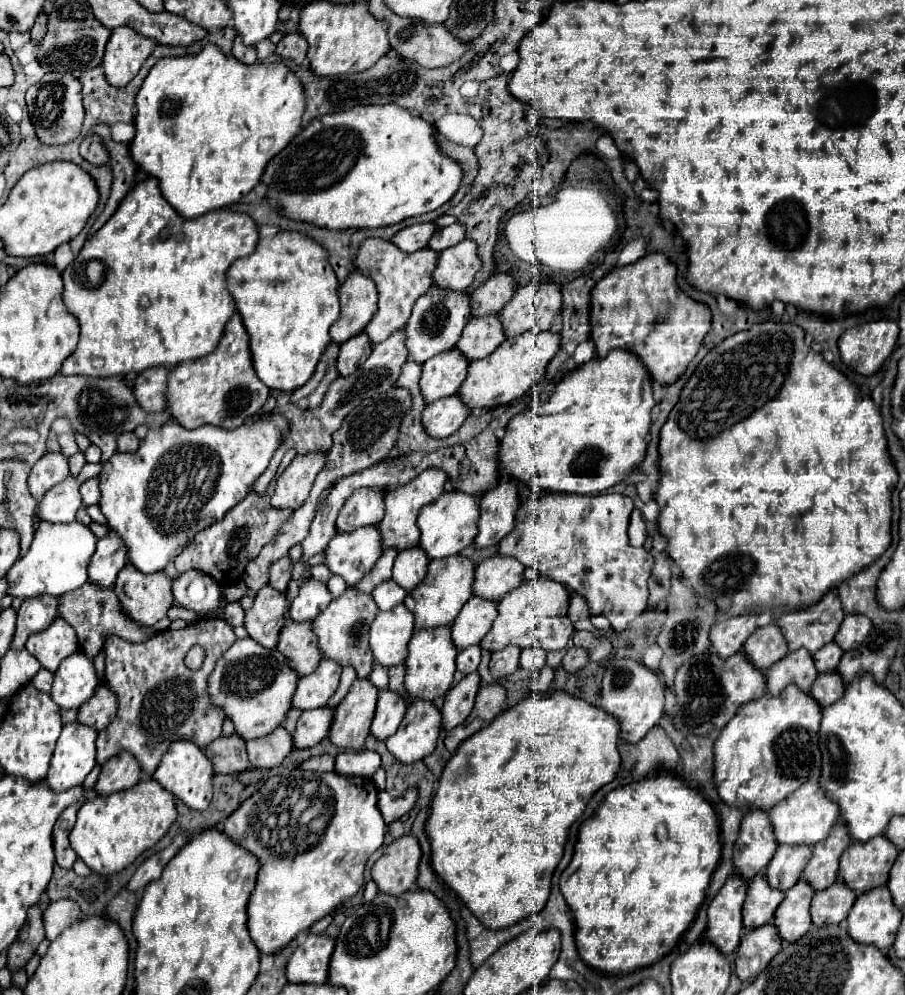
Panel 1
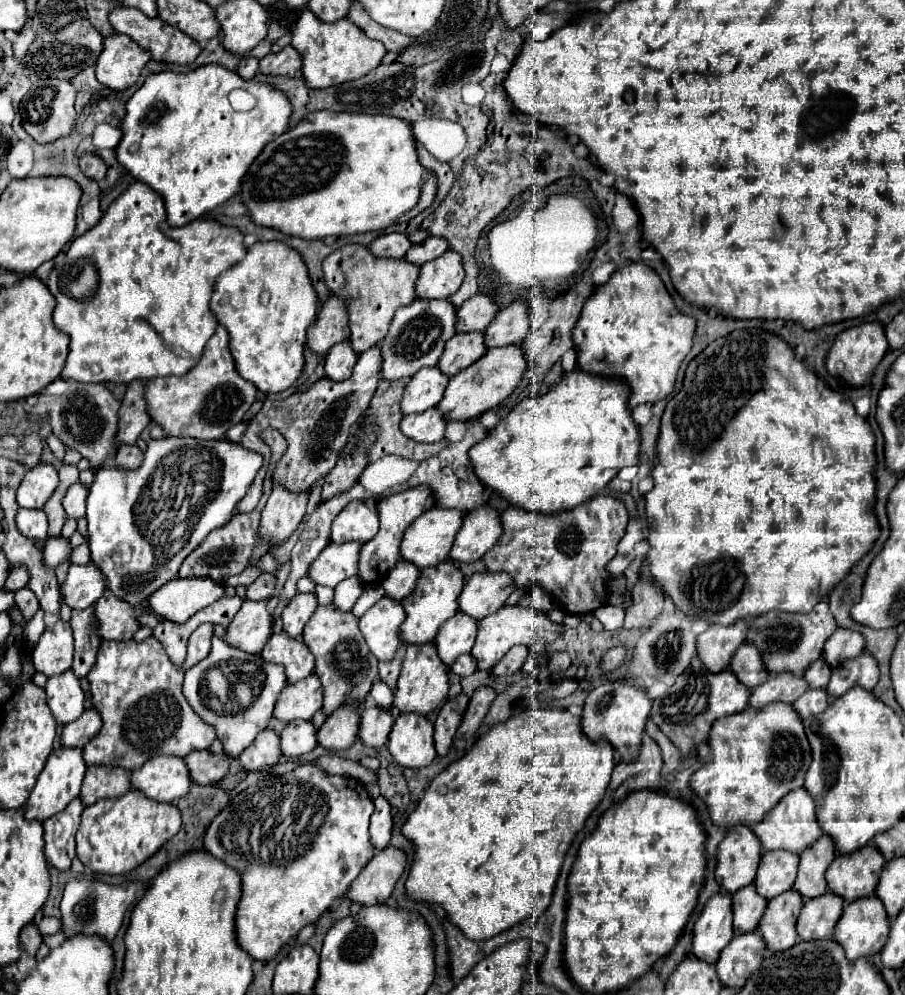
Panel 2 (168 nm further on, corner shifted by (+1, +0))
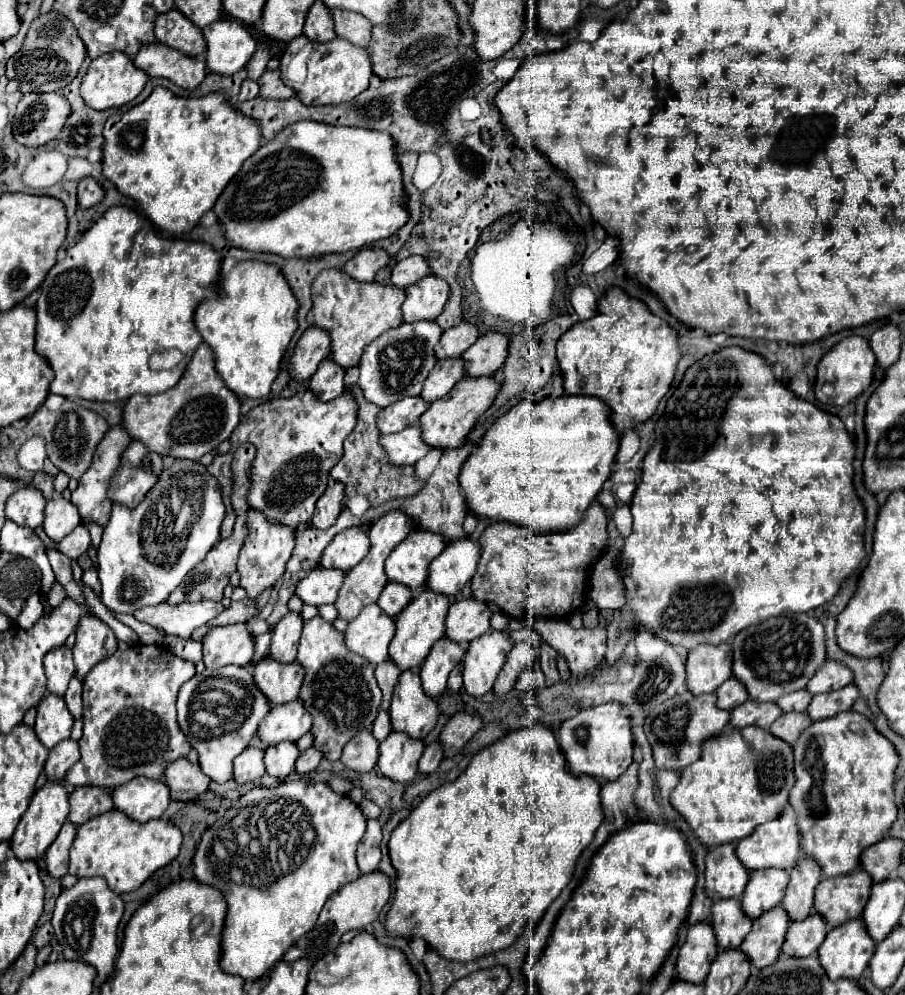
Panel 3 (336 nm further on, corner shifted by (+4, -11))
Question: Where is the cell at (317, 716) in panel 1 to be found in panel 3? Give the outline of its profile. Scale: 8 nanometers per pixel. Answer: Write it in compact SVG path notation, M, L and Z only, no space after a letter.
M279 742L265 750L265 768L269 776L285 778L295 768L295 760L299 758L299 748L295 742Z

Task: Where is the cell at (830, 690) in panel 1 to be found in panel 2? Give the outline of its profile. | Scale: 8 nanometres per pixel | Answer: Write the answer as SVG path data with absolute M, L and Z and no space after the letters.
M808 689L802 697L798 697L798 701L794 701L792 707L802 719L806 719L810 715L822 713L826 705L828 705L828 693L824 689Z

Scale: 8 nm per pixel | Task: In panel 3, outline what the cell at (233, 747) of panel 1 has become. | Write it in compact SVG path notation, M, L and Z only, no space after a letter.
M187 758L175 760L165 768L167 786L173 800L195 800L209 788L209 776L203 774L199 764L189 762Z

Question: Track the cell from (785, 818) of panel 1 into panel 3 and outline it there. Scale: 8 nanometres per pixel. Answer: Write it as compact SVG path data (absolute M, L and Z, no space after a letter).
M787 806L775 820L755 828L755 832L751 836L747 836L747 840L739 840L735 850L737 850L737 856L743 862L743 866L749 868L749 870L759 870L759 868L791 870L797 864L799 856L801 856L801 852L799 852L799 828L797 828L795 810L791 806Z

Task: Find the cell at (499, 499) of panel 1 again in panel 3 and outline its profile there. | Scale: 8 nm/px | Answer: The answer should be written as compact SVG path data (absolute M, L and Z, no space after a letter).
M469 536L453 540L433 560L427 586L435 592L455 596L475 574L477 560L479 560L479 542L471 540Z

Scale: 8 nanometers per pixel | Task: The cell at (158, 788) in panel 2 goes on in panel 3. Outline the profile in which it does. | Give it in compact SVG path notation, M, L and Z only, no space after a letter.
M137 776L113 790L113 802L117 810L143 824L153 818L161 818L171 802L171 796L163 780Z

